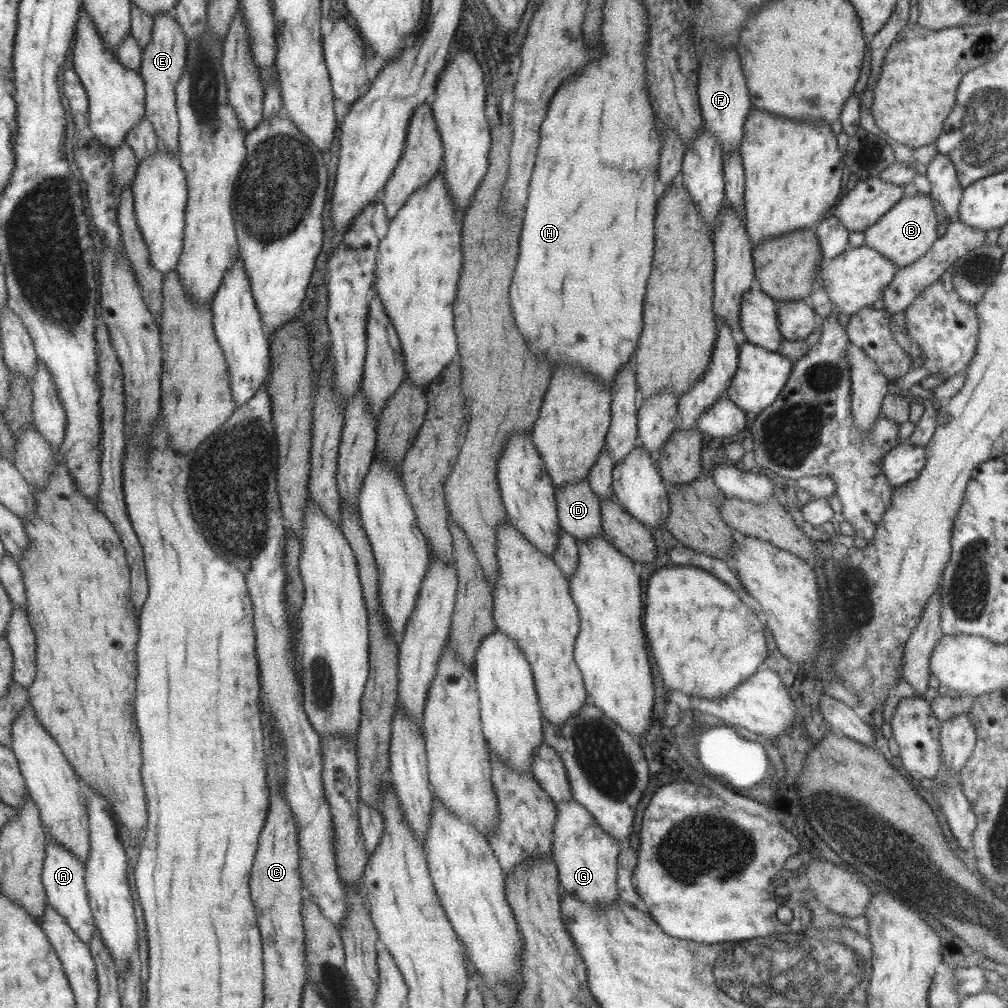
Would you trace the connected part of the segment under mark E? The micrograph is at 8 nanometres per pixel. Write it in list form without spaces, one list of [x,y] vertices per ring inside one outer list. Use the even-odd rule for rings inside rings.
[[[171,13],[156,15],[152,21],[151,40],[145,48],[141,48],[141,64],[138,73],[144,81],[145,117],[151,122],[159,145],[167,152],[177,155],[178,118],[175,106],[175,86],[184,70],[187,38]]]

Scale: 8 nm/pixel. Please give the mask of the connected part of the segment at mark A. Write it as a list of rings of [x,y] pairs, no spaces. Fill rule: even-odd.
[[[47,839],[44,850],[43,870],[40,874],[46,903],[49,904],[73,930],[73,933],[88,944],[90,937],[96,931],[92,913],[88,904],[87,892],[84,884],[84,864],[71,854],[71,851],[57,845],[55,841]]]

